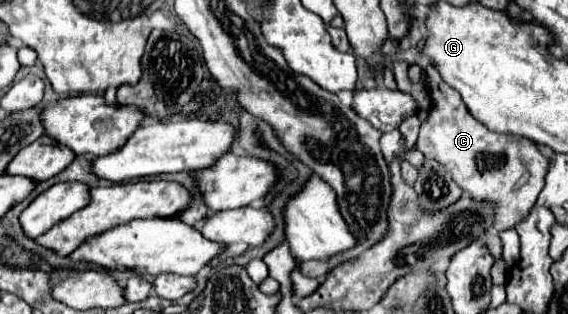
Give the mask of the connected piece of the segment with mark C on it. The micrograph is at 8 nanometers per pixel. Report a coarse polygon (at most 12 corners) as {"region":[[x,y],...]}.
{"region":[[428,65],[416,143],[512,229],[544,187],[534,141],[488,131]]}

